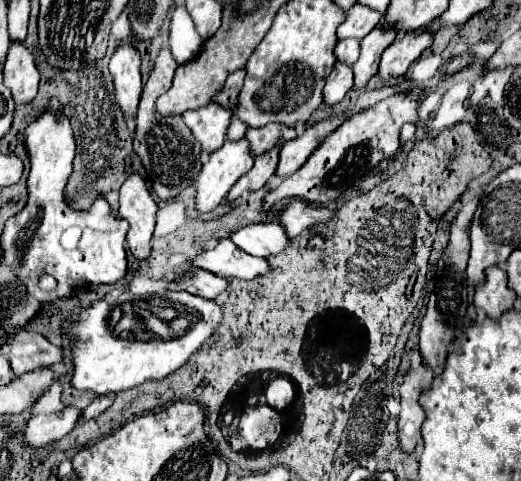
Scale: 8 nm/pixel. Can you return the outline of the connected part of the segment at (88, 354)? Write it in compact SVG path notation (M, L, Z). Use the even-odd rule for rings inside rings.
M168 292L166 298L170 298L174 304L184 304L200 312L200 322L194 324L190 330L186 330L180 338L170 340L126 340L120 336L114 336L110 328L110 306L100 300L94 306L88 308L88 318L78 320L72 324L72 330L66 332L70 336L72 352L74 352L74 376L72 386L78 390L92 390L96 394L110 394L110 392L122 392L130 390L146 380L162 380L174 370L182 368L200 348L204 342L212 340L216 334L218 324L222 322L222 306L218 306L214 300L198 298L190 292Z

